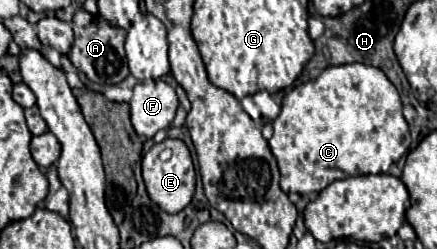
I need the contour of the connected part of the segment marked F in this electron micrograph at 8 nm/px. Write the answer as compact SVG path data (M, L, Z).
M157 79L135 85L129 105L130 120L137 135L151 139L157 131L171 127L179 101L173 87Z

